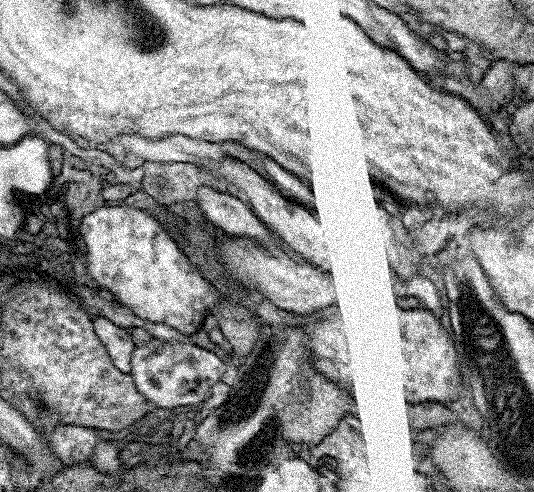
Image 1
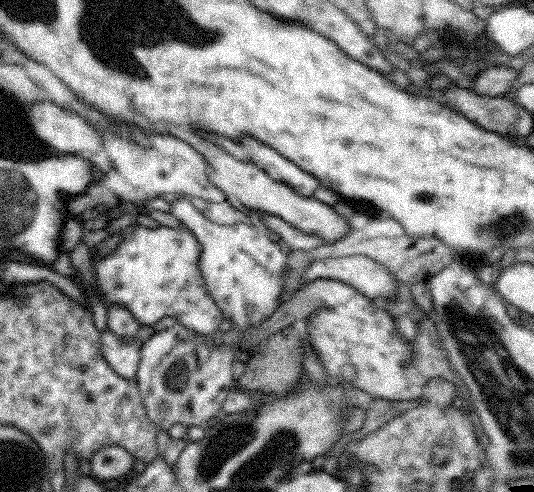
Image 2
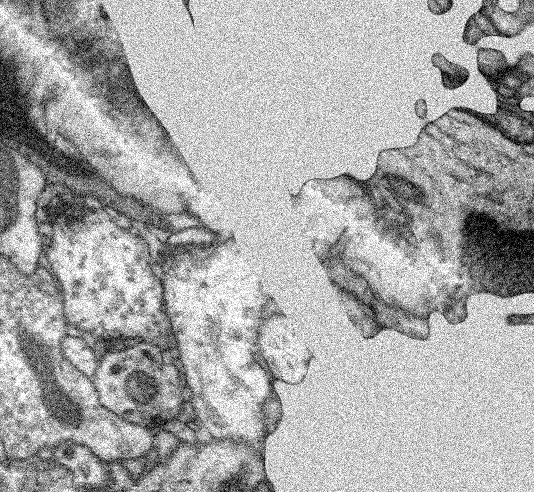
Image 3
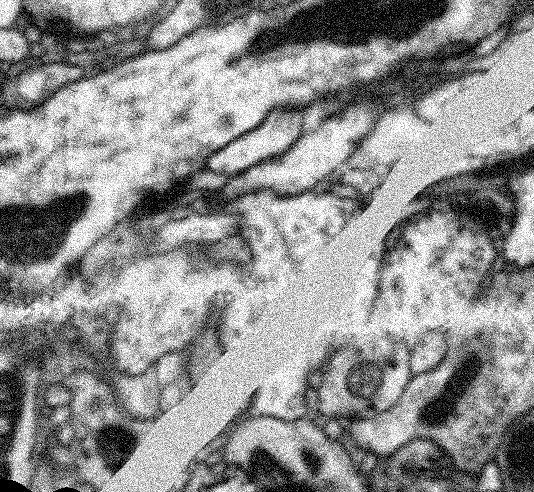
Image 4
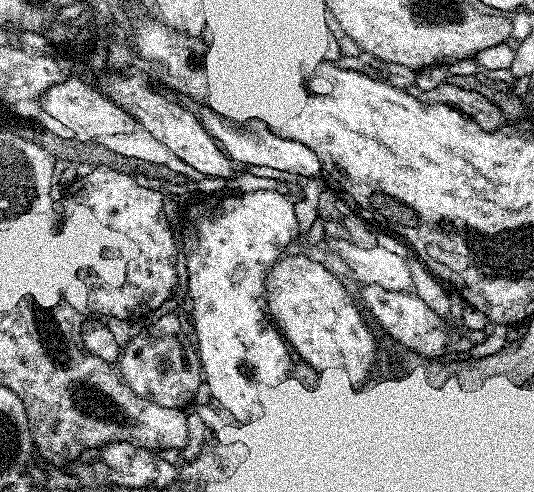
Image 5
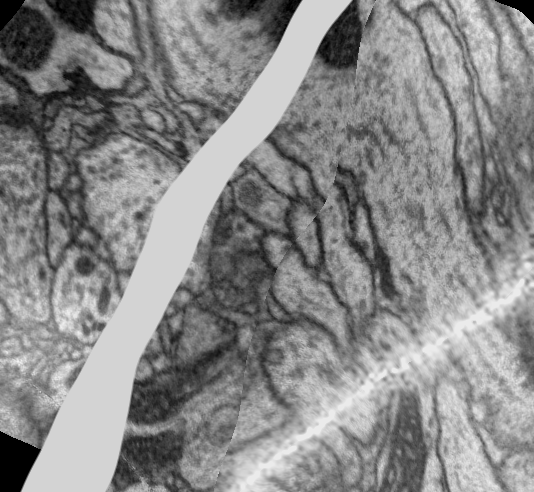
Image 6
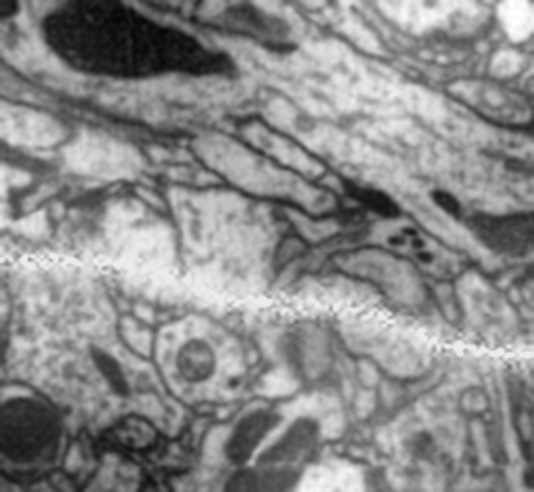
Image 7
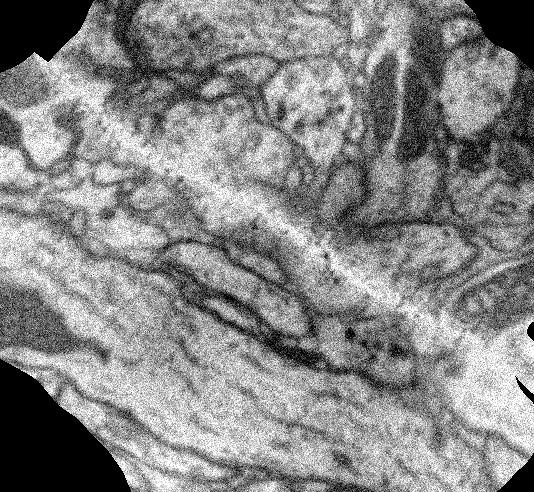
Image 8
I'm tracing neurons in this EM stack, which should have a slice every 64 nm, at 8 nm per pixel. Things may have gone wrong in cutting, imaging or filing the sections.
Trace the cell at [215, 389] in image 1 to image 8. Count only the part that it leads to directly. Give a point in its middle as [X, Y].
[357, 132]

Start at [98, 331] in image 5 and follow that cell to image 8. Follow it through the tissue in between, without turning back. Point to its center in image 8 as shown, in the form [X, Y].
[250, 72]

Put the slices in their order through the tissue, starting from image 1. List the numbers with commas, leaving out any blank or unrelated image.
1, 6, 8, 2, 7, 4, 3, 5

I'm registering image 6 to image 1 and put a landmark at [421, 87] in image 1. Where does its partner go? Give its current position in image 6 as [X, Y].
[462, 222]

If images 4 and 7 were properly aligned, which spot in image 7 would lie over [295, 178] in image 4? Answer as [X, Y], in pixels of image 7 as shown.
[242, 175]

